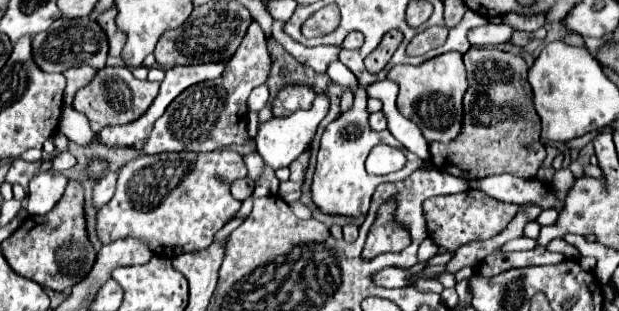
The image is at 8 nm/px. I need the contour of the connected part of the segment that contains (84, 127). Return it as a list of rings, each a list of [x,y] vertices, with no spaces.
[[[65,106],[65,114],[61,116],[61,126],[59,132],[65,134],[69,140],[73,140],[79,146],[91,146],[95,140],[95,134],[89,126],[89,120],[85,118],[85,114]]]

